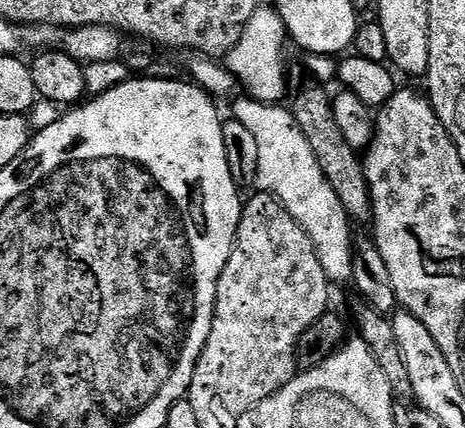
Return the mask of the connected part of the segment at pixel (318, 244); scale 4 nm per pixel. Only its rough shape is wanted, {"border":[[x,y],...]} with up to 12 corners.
{"border":[[234,99],[257,140],[255,186],[350,283],[353,223],[286,105]]}

